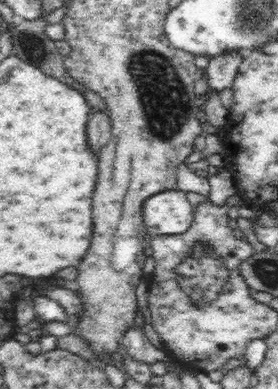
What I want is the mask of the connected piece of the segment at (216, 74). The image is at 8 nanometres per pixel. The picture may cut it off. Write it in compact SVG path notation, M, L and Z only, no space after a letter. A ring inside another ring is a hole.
M241 50L223 52L223 54L217 54L217 56L209 59L204 77L208 88L215 91L231 88L242 60L243 53Z

